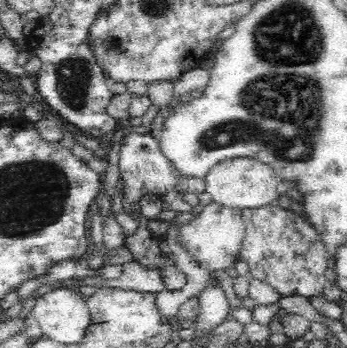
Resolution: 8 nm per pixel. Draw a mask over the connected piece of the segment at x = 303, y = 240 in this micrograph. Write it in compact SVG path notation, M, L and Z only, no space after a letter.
M270 203L260 208L241 209L245 224L245 236L239 250L240 260L247 262L254 280L262 281L272 287L280 296L300 295L309 298L323 292L326 281L324 271L328 265L329 253L322 247L318 233L306 223L302 215L289 208L283 209L277 203Z

